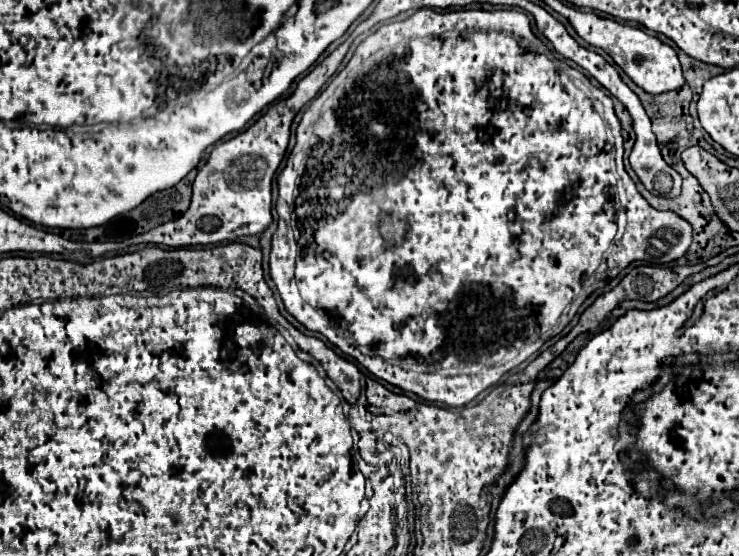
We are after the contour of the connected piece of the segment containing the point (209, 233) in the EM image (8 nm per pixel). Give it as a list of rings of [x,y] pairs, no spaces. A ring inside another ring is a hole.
[[[350,41],[334,49],[322,63],[318,63],[296,87],[296,91],[274,103],[254,125],[236,137],[218,143],[210,153],[206,165],[198,171],[194,179],[194,193],[190,209],[176,221],[164,223],[148,233],[133,235],[122,242],[114,242],[112,251],[123,250],[131,245],[168,245],[168,247],[188,247],[188,245],[212,245],[222,241],[232,241],[236,237],[260,235],[274,221],[272,217],[272,179],[286,153],[290,141],[290,125],[296,113],[310,103],[316,93],[334,75],[344,55],[348,53]]]

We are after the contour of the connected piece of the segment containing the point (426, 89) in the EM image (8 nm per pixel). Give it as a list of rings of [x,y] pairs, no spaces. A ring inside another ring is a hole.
[[[418,9],[412,17],[404,19],[404,21],[392,21],[382,25],[378,31],[374,31],[372,35],[368,35],[354,51],[352,59],[348,61],[348,65],[332,79],[332,83],[322,91],[322,95],[318,99],[314,99],[310,103],[310,107],[306,109],[300,125],[298,125],[298,133],[296,133],[298,143],[294,145],[284,169],[278,175],[278,201],[276,201],[276,211],[278,211],[278,229],[272,237],[272,251],[270,251],[270,275],[280,291],[280,297],[284,301],[284,307],[290,315],[294,315],[306,329],[310,331],[318,331],[322,333],[332,345],[340,347],[342,353],[354,357],[360,365],[364,365],[370,373],[374,373],[376,377],[388,381],[390,385],[396,385],[404,391],[412,391],[416,395],[420,395],[422,399],[432,403],[444,403],[451,408],[460,408],[463,405],[468,405],[472,399],[476,399],[484,389],[488,389],[490,385],[496,385],[504,373],[508,373],[510,369],[518,367],[522,361],[526,361],[532,353],[536,353],[548,339],[554,335],[560,334],[573,317],[578,312],[584,299],[606,285],[606,277],[616,277],[626,265],[630,265],[632,261],[646,261],[650,265],[662,265],[668,261],[674,261],[682,255],[686,255],[688,247],[692,245],[692,225],[682,219],[678,213],[674,211],[658,211],[654,207],[650,207],[650,203],[636,191],[634,181],[630,179],[630,175],[624,169],[622,163],[622,155],[624,155],[624,147],[622,147],[622,135],[620,135],[620,121],[614,113],[614,105],[612,99],[598,87],[594,87],[590,83],[590,79],[572,69],[568,63],[560,61],[530,29],[530,19],[526,17],[526,13],[522,11],[514,11],[514,9],[500,9],[500,11],[482,11],[482,9],[458,9],[458,11],[444,11],[438,13],[434,9]],[[622,211],[626,213],[626,221],[620,225],[620,215]],[[620,227],[624,227],[624,233],[620,239],[616,239],[616,233],[620,231]]]

